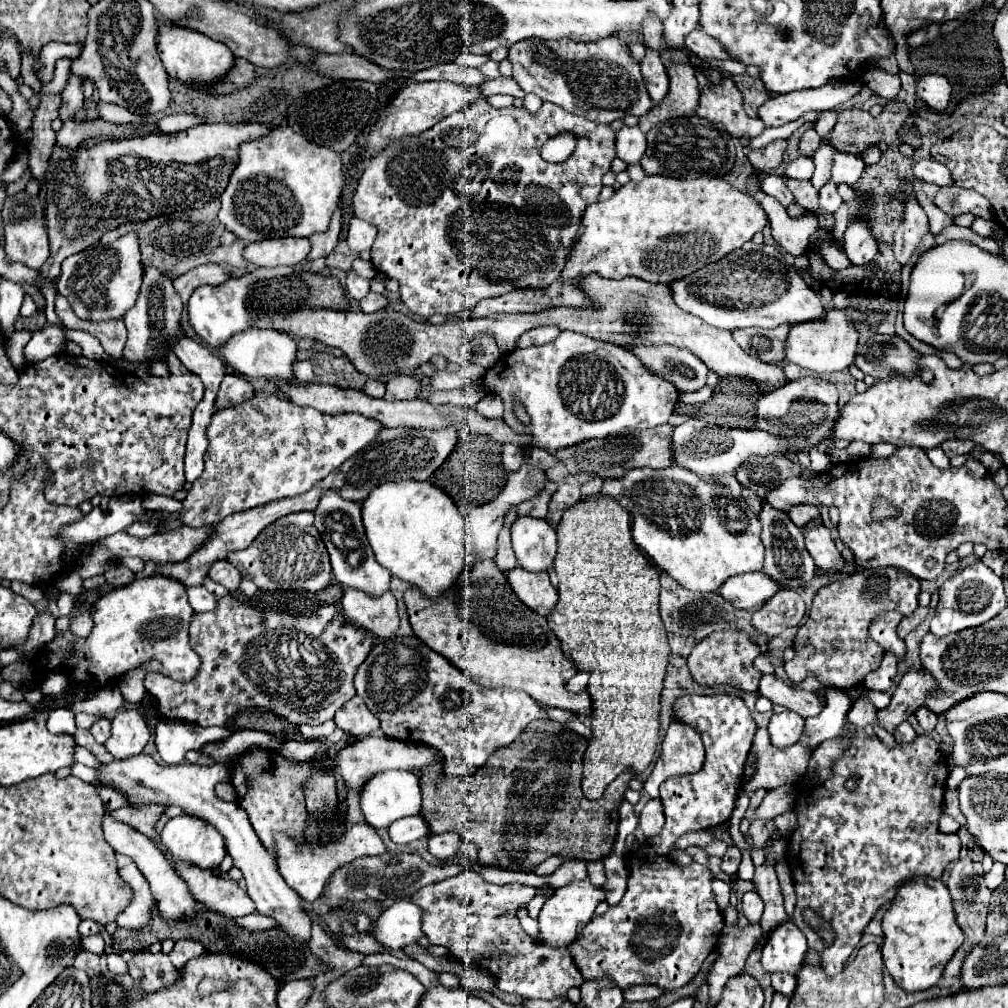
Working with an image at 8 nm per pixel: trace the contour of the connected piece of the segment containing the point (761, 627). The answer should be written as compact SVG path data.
M779 590L755 614L753 626L769 638L779 636L785 628L797 626L805 616L805 602L795 590Z

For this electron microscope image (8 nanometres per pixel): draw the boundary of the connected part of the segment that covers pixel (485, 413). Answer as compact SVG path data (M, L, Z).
M487 394L485 402L477 402L475 404L477 414L481 414L483 418L491 418L491 420L499 420L503 416L503 402L501 398L495 398L495 394Z

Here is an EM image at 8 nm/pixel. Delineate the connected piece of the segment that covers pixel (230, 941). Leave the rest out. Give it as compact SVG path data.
M197 904L197 914L193 920L179 920L179 922L165 922L159 916L159 908L151 910L151 922L139 930L125 930L125 928L117 928L117 932L113 934L113 942L111 948L117 952L125 952L125 950L141 950L147 948L151 942L161 942L165 938L171 940L181 940L181 938L189 938L195 942L201 942L203 946L207 946L207 952L211 954L235 954L235 956L243 956L253 960L255 964L259 964L261 968L265 968L277 982L291 982L291 980L299 980L299 978L309 978L309 976L317 976L327 972L327 966L323 966L321 960L315 958L315 954L311 952L307 942L299 942L293 940L283 928L269 928L263 932L249 932L245 928L235 926L233 920L219 920L219 912L209 910L203 904Z

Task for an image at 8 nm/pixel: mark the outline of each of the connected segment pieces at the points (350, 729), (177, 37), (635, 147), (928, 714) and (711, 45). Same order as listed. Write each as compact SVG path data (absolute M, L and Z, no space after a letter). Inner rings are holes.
M353 696L345 706L341 706L333 718L339 730L349 734L351 738L363 738L369 736L379 728L377 716L371 714L371 710L365 706L365 702L359 696Z
M161 22L159 24L159 34L157 34L157 52L161 56L161 62L167 70L167 74L179 78L183 84L191 82L191 78L199 78L199 82L211 82L211 78L221 78L221 74L227 74L235 56L231 50L207 38L205 34L199 34L195 30L187 30L183 26L175 26L171 22Z
M623 126L617 132L615 148L617 148L617 158L621 158L627 164L635 164L645 154L647 148L645 134L639 130L639 126Z
M919 708L919 710L915 712L915 716L917 716L919 726L921 726L925 732L933 732L933 730L935 730L935 726L937 726L937 714L935 714L935 712L931 712L929 708Z
M701 28L687 34L685 46L699 58L721 58L721 60L729 58L729 54L725 54L725 50L719 46L719 42L715 38L711 38L709 34L705 34Z

